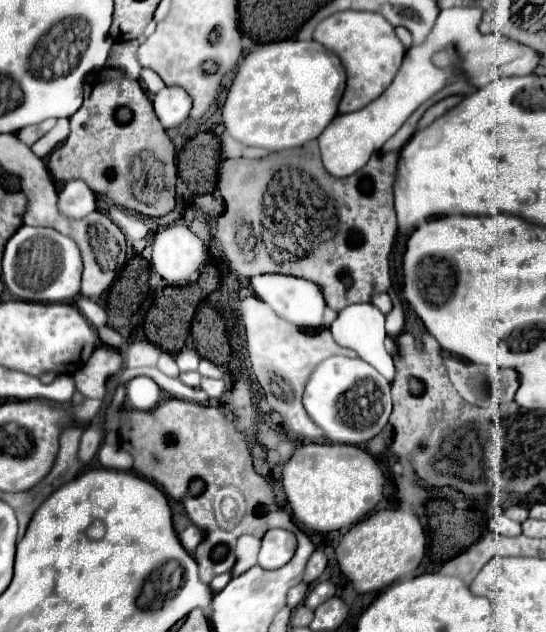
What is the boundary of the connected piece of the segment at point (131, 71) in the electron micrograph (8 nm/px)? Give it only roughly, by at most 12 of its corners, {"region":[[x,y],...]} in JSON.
{"region":[[138,40],[118,42],[106,66],[138,80]]}

